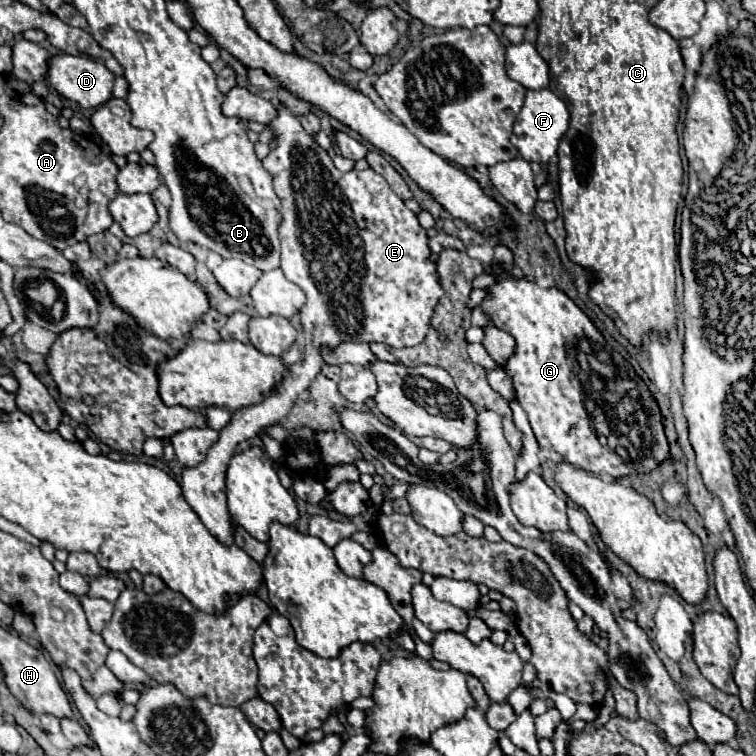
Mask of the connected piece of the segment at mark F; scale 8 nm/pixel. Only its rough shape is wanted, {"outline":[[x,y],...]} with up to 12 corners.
{"outline":[[550,89],[528,91],[510,141],[546,165],[568,129],[568,105]]}

